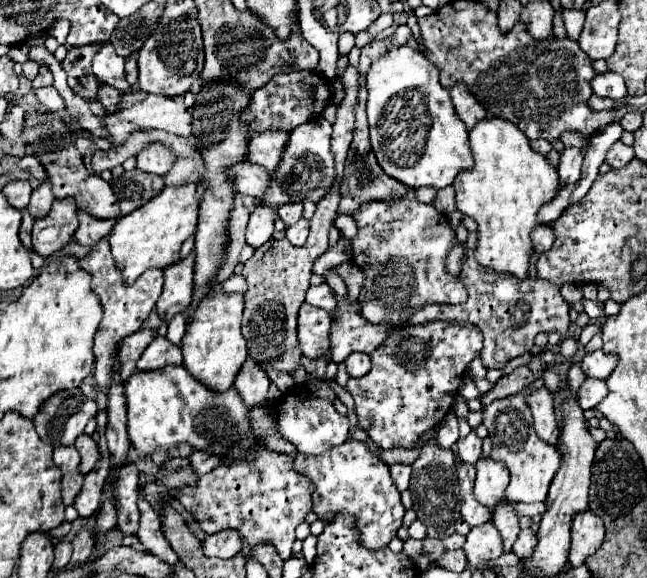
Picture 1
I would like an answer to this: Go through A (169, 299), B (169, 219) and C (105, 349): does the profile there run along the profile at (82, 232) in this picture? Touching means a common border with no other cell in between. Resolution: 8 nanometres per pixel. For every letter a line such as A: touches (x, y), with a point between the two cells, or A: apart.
A: apart
B: touches (112, 228)
C: touches (99, 240)

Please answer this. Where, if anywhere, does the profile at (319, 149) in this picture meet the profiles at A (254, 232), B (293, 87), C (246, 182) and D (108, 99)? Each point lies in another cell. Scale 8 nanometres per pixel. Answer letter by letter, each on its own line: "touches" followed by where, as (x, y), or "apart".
A: touches (268, 203)
B: touches (304, 123)
C: touches (266, 189)
D: apart

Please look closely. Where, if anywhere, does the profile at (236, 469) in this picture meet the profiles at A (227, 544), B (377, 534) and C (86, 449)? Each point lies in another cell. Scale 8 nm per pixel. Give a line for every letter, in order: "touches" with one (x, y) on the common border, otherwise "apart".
A: touches (233, 529)
B: touches (305, 477)
C: apart

